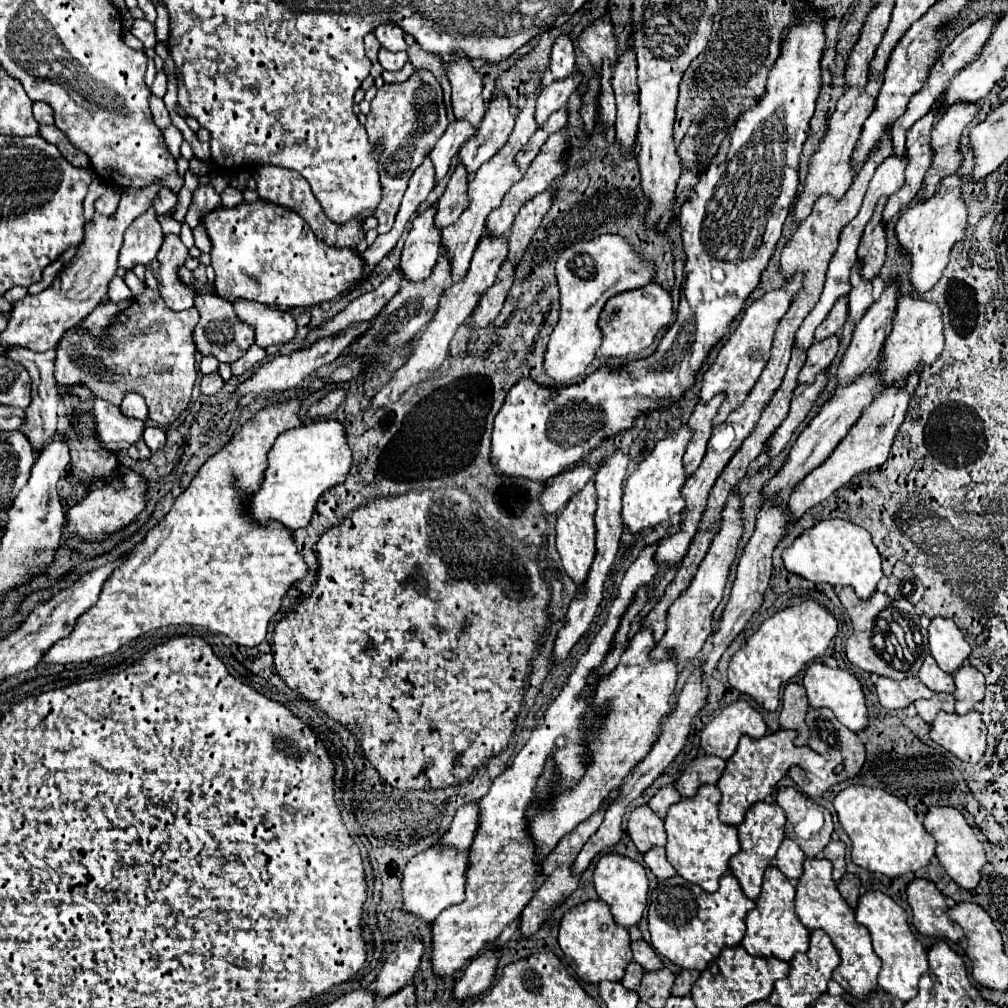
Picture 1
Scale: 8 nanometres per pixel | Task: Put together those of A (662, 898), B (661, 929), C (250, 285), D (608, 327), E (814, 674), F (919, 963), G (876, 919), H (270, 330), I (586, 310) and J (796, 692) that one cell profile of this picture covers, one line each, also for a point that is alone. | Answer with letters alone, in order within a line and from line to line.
A B
C
D
E
F G
H
I
J

